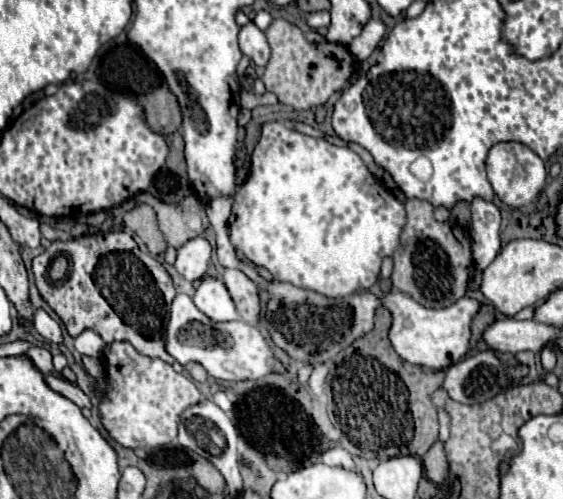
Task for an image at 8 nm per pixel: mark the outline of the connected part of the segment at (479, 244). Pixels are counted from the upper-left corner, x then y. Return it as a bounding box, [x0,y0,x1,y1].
[471,198,501,270]

